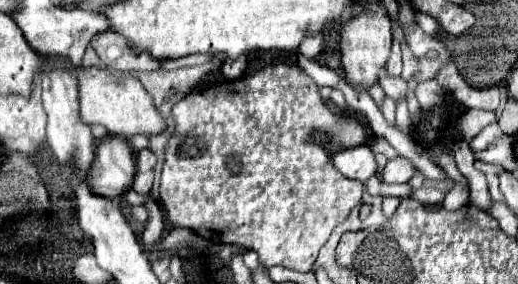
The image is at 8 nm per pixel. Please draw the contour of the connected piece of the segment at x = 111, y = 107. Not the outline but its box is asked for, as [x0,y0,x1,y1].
[78,69,166,135]

